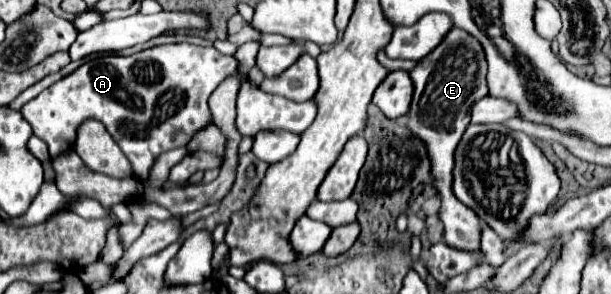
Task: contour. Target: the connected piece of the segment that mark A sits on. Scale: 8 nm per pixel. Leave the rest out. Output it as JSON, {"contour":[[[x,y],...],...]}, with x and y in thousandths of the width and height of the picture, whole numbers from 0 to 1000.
{"contour":[[[313,146],[260,153],[211,194],[175,187],[136,214],[77,296],[64,330],[47,344],[34,384],[54,432],[54,459],[77,486],[83,541],[116,514],[126,432],[139,405],[165,412],[214,548],[224,616],[234,622],[264,520],[306,493],[322,446],[349,418],[339,344],[388,235],[391,207],[385,194],[368,194],[352,160]]]}

